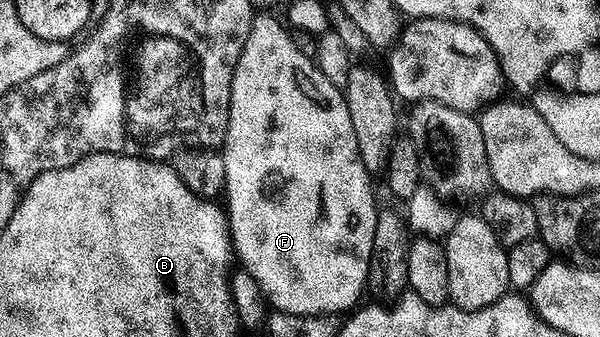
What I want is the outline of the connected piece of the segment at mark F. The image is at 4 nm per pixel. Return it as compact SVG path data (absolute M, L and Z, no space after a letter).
M268 17L255 18L242 57L238 57L236 73L232 78L228 128L222 144L222 154L226 161L223 194L228 195L226 214L229 230L232 232L234 255L239 266L248 271L250 277L254 277L254 281L258 281L269 304L277 312L335 316L341 313L340 311L351 312L361 302L360 294L363 296L368 286L368 262L374 245L374 225L378 214L376 195L372 192L373 176L360 160L358 137L354 137L354 125L350 121L350 109L344 100L343 90L333 85L330 77L326 77L326 73L322 73L322 69L316 65L315 58L309 52L307 55L290 36L284 35L284 31L286 32L286 27L280 19L271 23Z

